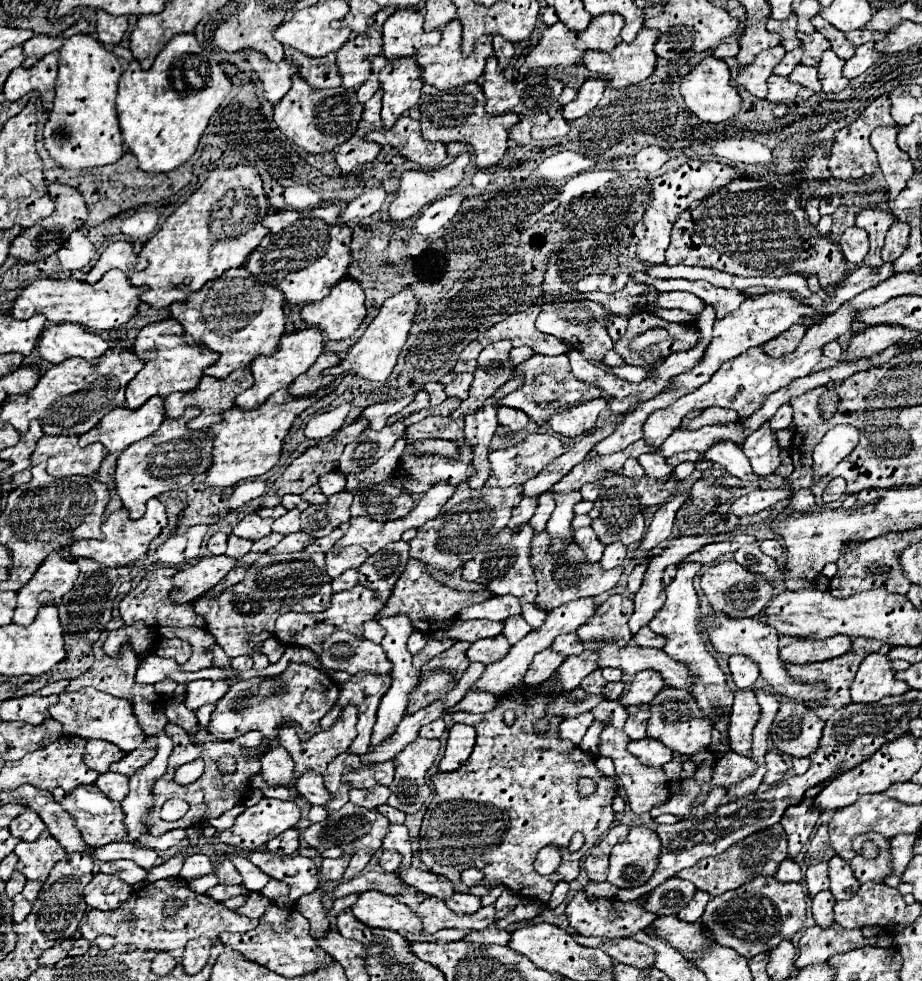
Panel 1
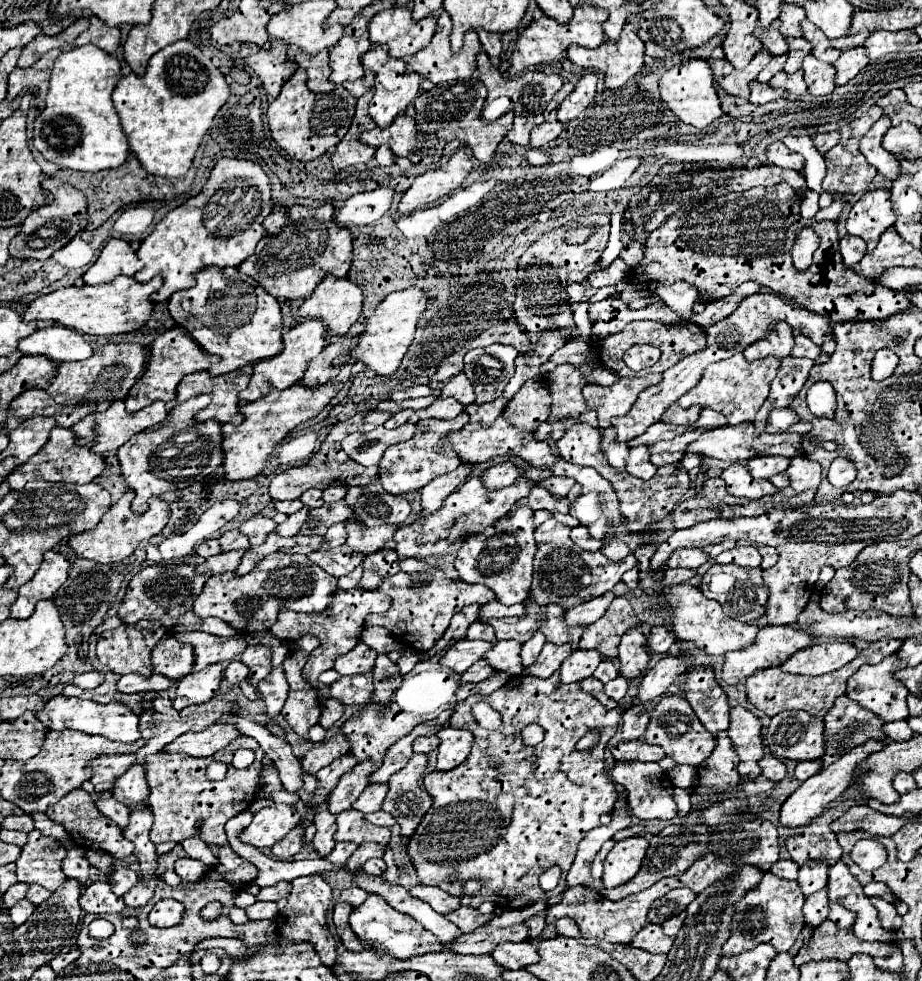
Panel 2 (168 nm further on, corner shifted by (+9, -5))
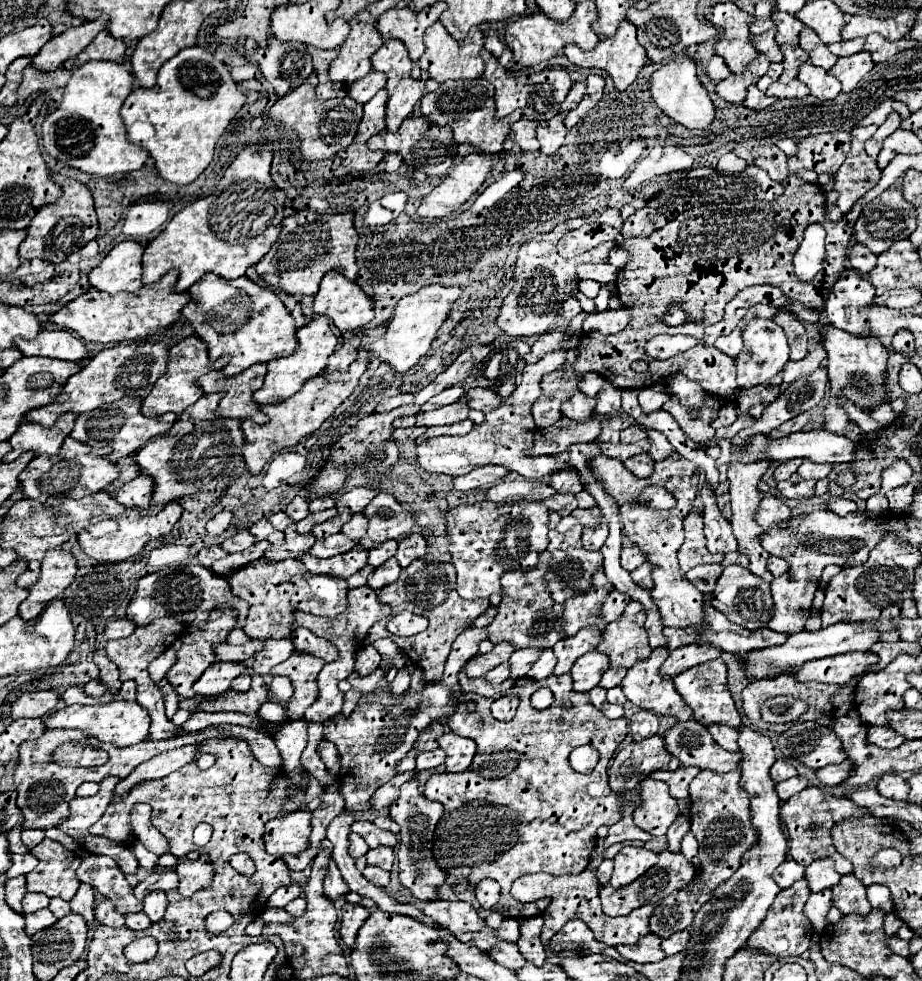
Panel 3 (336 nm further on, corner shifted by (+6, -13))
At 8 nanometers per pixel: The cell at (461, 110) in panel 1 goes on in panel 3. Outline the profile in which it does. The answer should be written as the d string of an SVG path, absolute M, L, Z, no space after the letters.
M458 79L446 81L436 91L426 93L422 97L422 115L434 125L448 125L454 131L456 143L472 143L482 153L500 153L502 143L510 133L510 125L522 117L522 111L514 111L504 119L496 119L496 103L494 103L494 87L484 79Z

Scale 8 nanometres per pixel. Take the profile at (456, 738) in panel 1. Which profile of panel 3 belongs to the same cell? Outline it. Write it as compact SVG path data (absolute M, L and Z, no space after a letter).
M444 733L438 739L440 749L446 751L446 771L462 773L472 765L472 757L476 755L476 743L468 737L460 737L456 733Z

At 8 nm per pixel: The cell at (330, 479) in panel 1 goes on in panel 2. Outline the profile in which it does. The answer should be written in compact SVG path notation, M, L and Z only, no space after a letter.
M331 485L331 487L327 487L327 489L323 491L323 501L325 501L325 503L339 501L339 499L345 497L345 493L347 493L347 487L343 487L343 485Z

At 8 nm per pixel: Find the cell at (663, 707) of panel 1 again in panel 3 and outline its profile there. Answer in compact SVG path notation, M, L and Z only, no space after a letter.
M698 721L676 723L664 735L666 749L680 759L682 765L694 765L698 769L710 769L716 773L726 773L738 769L742 761L742 753L722 749L708 729Z

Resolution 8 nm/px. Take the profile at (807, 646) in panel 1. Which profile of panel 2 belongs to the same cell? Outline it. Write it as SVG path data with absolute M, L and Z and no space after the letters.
M851 641L819 643L791 655L791 659L787 659L781 665L781 669L787 673L801 673L801 675L825 675L853 661L857 655L859 651L853 647Z

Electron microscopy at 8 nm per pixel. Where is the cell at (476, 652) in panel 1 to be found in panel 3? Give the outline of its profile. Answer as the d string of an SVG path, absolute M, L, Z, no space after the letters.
M526 647L526 649L518 649L512 653L510 657L510 677L512 679L520 679L526 677L526 673L530 671L530 667L534 665L534 661L538 661L538 657L542 655L542 649L534 649L534 647Z

